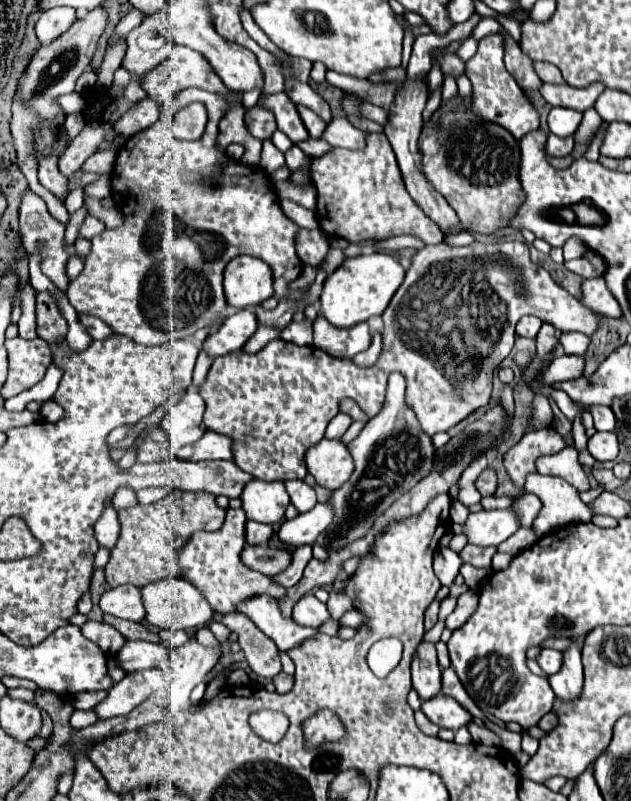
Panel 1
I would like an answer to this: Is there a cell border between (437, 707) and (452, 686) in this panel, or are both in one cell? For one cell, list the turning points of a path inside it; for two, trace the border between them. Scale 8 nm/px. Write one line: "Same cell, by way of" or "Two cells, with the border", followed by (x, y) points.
Two cells, with the border (442, 692), (445, 695), (448, 695), (449, 697), (456, 699), (474, 717)

